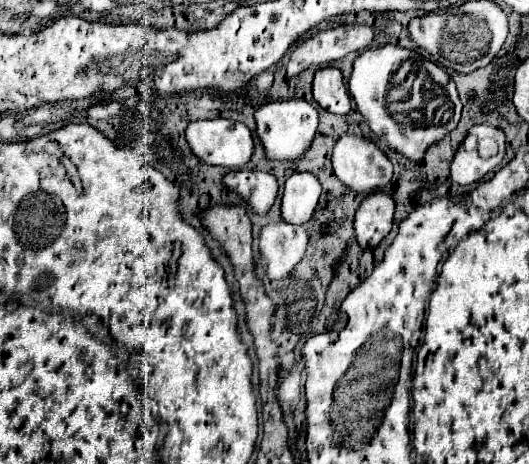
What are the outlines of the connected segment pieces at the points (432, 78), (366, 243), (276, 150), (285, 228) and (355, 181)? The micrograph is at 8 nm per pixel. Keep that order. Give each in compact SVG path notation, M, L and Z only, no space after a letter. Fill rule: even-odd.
M392 44L364 50L354 60L354 70L348 82L348 90L356 102L358 112L368 122L370 130L374 134L384 134L384 140L388 142L388 146L414 164L420 164L424 160L426 150L432 144L438 144L446 134L450 134L458 126L460 112L462 112L456 86L444 68L430 62L430 58L422 52L404 50ZM404 62L412 62L412 68L414 68L412 88L404 100L392 102L388 98L390 80Z
M370 194L354 216L354 232L360 248L376 248L392 230L394 200L390 194Z
M304 100L266 104L260 110L256 110L254 118L256 118L256 134L264 146L264 154L268 160L286 160L286 162L302 160L318 128L318 110L314 104Z
M282 220L264 226L260 232L260 254L266 262L266 280L284 280L294 270L294 266L304 258L306 244L306 226L292 226Z
M342 136L332 152L332 168L336 178L356 194L370 194L380 188L388 188L392 180L392 164L372 142L362 136Z

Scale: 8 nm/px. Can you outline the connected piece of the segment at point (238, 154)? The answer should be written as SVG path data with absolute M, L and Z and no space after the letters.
M198 120L190 122L186 128L186 142L192 154L210 166L226 166L230 170L240 170L252 156L252 134L244 124L230 120Z

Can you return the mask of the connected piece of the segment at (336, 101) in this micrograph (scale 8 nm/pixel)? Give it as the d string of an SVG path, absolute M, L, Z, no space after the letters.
M322 68L316 72L312 82L314 102L330 114L348 114L350 96L342 82L342 72L338 68Z

